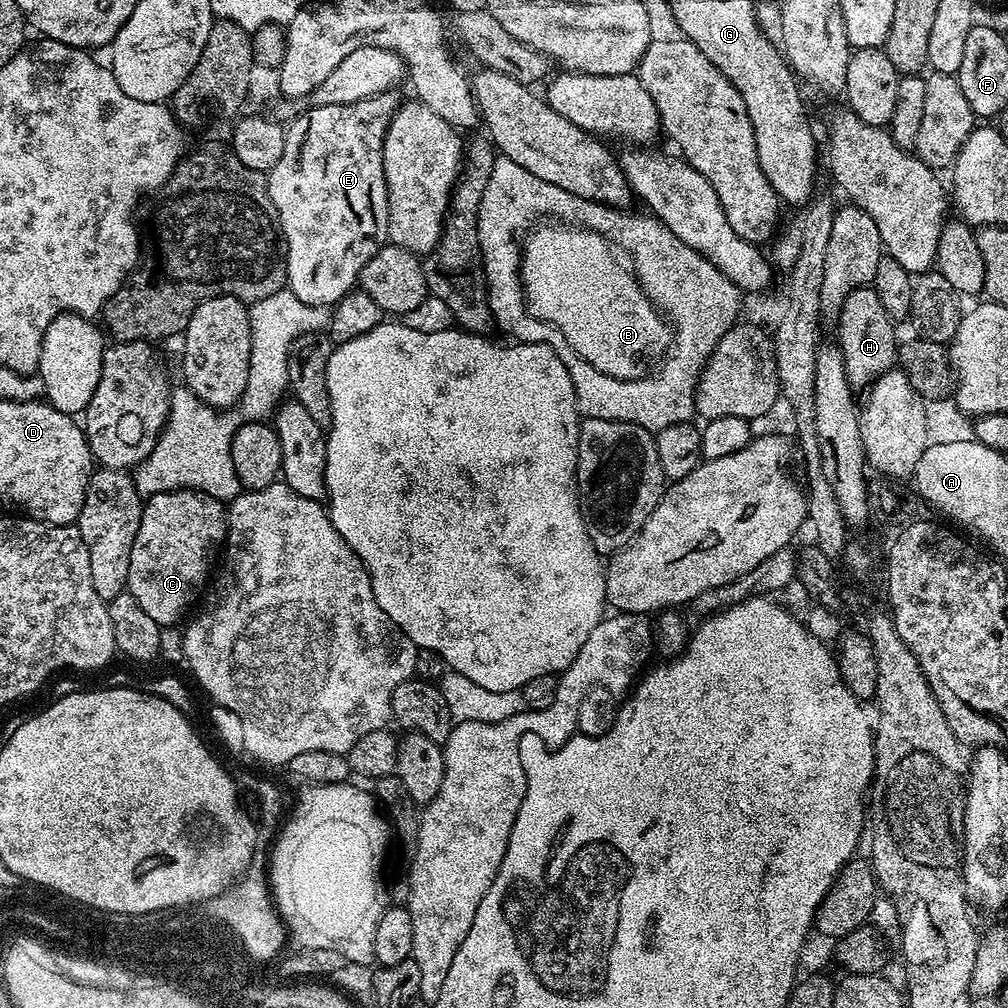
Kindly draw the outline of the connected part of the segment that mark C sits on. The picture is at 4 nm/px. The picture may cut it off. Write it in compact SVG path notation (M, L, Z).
M194 488L154 494L147 497L143 505L142 522L138 522L138 535L134 537L134 550L130 550L126 590L138 598L138 606L142 606L154 622L176 626L189 615L188 607L201 599L209 583L212 551L216 547L217 551L226 540L226 508L210 494L197 492Z

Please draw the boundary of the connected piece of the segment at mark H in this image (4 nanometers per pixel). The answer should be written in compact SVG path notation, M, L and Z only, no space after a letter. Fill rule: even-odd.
M861 286L855 288L842 302L840 311L835 313L834 320L836 320L836 336L834 336L834 340L842 350L842 358L846 364L846 378L853 389L867 389L881 373L893 371L898 360L898 339L896 340L896 332L892 329L894 321L885 311L882 302L872 287Z

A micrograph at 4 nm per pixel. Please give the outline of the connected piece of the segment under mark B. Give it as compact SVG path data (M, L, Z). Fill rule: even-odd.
M568 222L541 224L522 244L524 307L536 320L551 324L594 370L619 380L639 380L649 371L648 360L663 357L670 343L669 321L648 301L635 275L612 257L604 236Z

